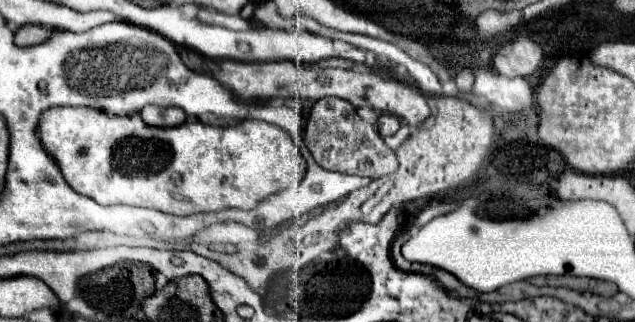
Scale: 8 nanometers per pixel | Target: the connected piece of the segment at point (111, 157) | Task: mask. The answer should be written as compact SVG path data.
M54 106L42 114L38 132L46 152L56 158L64 180L76 192L96 200L98 204L144 206L176 216L218 212L224 208L252 210L268 196L282 192L292 184L300 184L306 174L306 160L292 136L274 124L262 120L244 120L236 126L210 126L200 120L184 122L184 116L166 116L166 108L160 106L144 106L140 114L142 118L138 114L108 116L102 110L86 106Z

